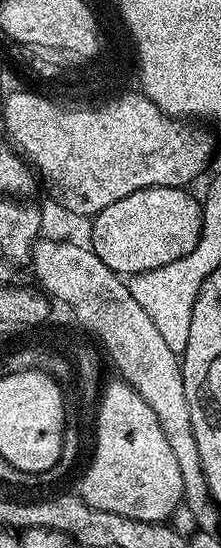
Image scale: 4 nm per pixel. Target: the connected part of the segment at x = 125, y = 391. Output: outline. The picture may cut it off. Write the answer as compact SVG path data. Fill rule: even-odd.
M115 379L103 386L98 398L96 417L96 454L80 481L79 496L85 503L95 509L110 511L114 515L126 515L126 519L139 521L167 522L185 500L182 487L182 471L178 469L177 460L170 447L169 440L163 434L158 416L151 410L149 403L127 384Z

